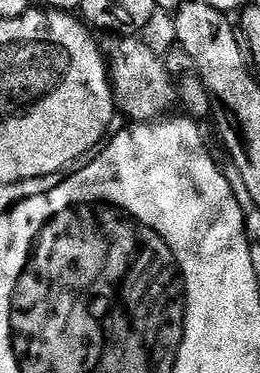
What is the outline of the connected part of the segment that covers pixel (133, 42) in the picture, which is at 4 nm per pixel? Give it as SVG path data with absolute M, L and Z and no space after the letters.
M133 36L115 40L115 45L110 49L111 58L109 57L109 60L112 62L108 69L110 88L114 90L114 104L117 112L123 115L127 122L149 123L165 118L171 112L169 109L175 108L176 98L174 96L174 88L172 87L172 79L168 79L165 60L159 54L157 57L144 42L138 40L142 39Z

